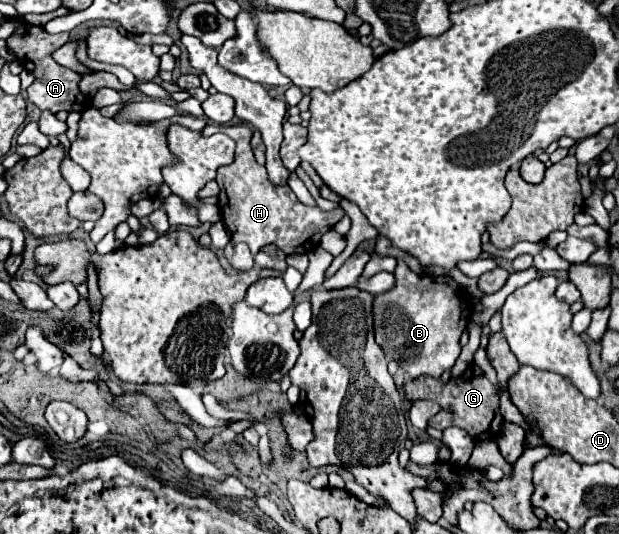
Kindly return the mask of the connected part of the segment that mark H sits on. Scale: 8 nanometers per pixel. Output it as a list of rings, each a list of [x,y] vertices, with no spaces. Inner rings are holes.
[[[210,123],[202,133],[212,135],[218,131],[226,133],[236,141],[234,161],[218,169],[218,177],[216,177],[216,181],[222,185],[222,189],[228,195],[228,209],[224,209],[222,221],[230,229],[232,241],[246,241],[254,255],[268,243],[278,245],[286,255],[308,253],[316,245],[320,245],[322,235],[330,231],[346,215],[346,211],[340,205],[332,211],[322,211],[320,207],[308,207],[294,195],[294,191],[288,185],[270,183],[266,167],[256,163],[250,147],[252,127]]]

